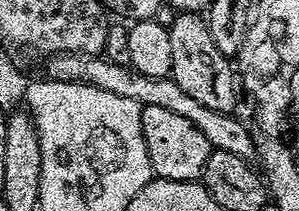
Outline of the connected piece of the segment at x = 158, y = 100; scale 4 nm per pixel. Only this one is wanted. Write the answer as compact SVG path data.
M60 53L51 62L52 79L61 82L83 82L86 86L96 86L105 92L113 92L117 96L129 96L129 100L137 100L139 105L156 106L166 108L169 112L177 112L177 116L185 116L194 126L199 128L205 140L216 150L231 152L233 156L239 156L246 160L254 159L257 154L257 142L251 139L251 134L231 114L213 112L213 108L205 108L205 104L197 104L193 96L189 96L172 78L154 78L153 76L141 76L141 72L132 70L130 65L122 61L114 62L111 58L103 58L99 54L69 54Z

